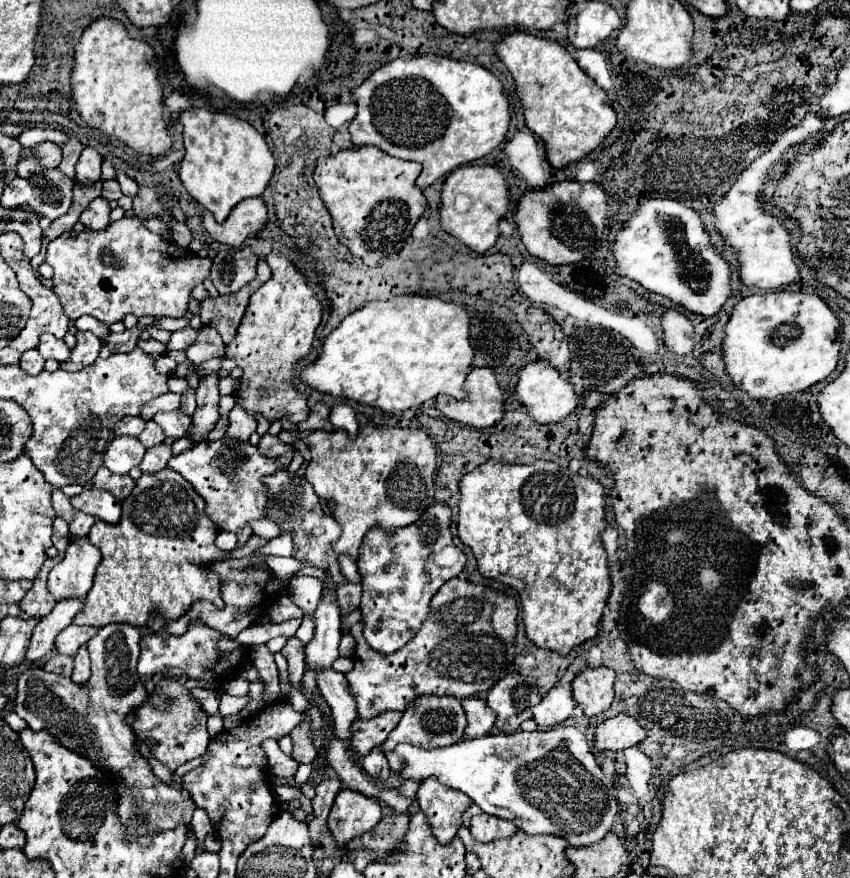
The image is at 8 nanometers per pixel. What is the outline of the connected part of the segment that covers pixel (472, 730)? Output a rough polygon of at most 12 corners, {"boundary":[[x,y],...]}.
{"boundary":[[465,698],[465,738],[487,736],[495,712],[481,698]]}

